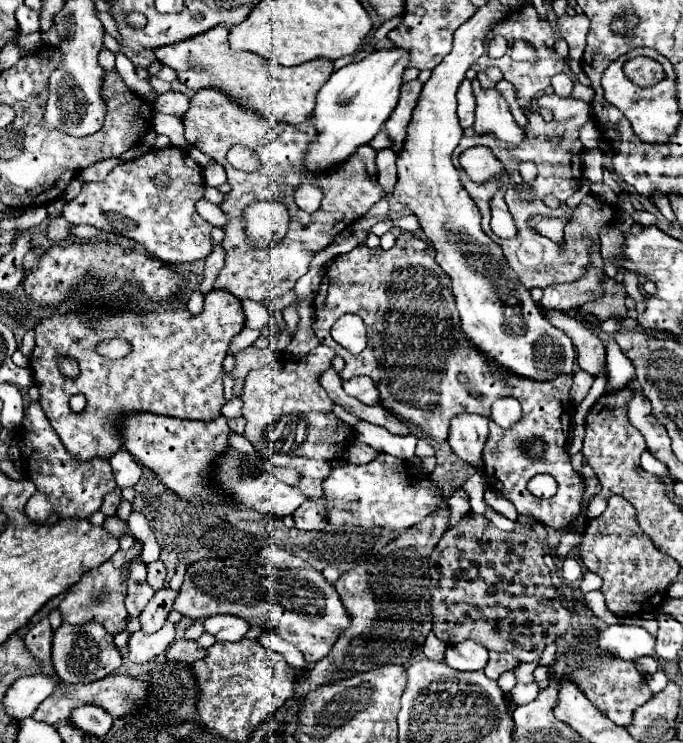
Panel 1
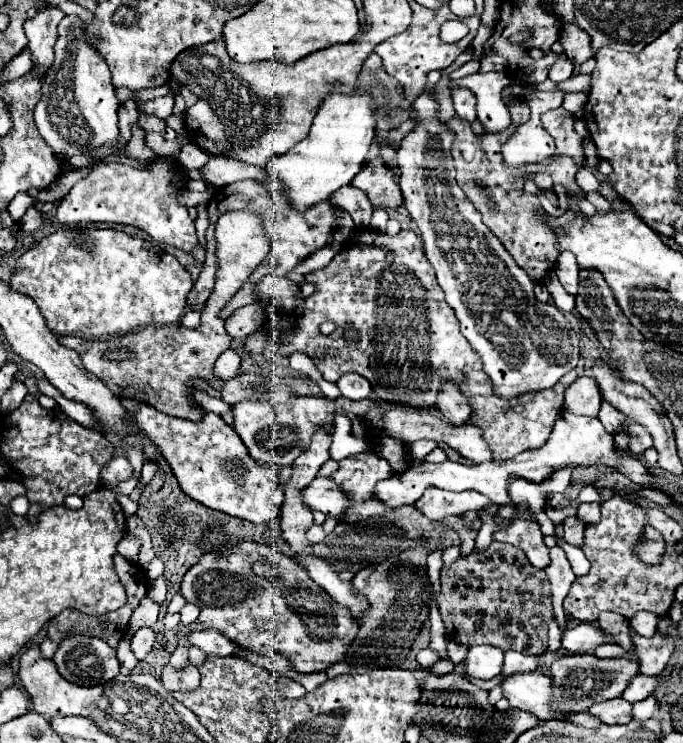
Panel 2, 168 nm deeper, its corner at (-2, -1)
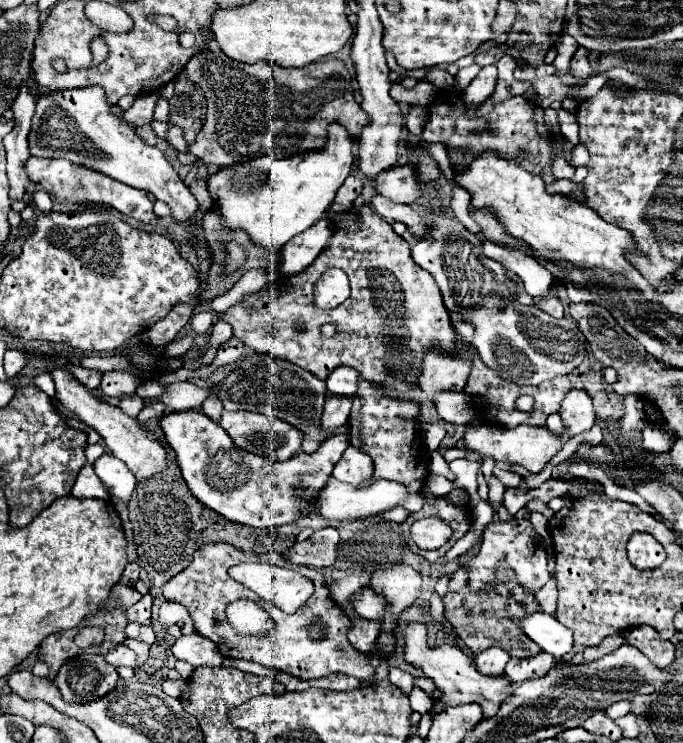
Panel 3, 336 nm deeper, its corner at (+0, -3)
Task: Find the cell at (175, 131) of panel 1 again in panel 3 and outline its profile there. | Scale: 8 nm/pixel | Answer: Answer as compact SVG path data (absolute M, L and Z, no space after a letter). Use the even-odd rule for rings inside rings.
M158 92L158 104L156 104L156 120L160 122L168 122L170 120L170 106L168 106L168 100L164 100Z

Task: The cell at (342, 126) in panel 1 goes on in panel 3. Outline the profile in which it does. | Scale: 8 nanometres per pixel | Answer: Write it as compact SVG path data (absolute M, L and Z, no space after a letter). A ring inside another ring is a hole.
M330 122L324 148L304 152L304 154L294 154L286 162L276 162L276 158L272 158L272 156L260 156L260 158L254 158L248 162L240 162L236 166L228 166L228 168L216 172L214 176L210 176L208 190L210 190L212 198L216 200L216 204L220 206L224 224L230 230L242 228L250 234L250 238L256 244L264 244L264 246L272 248L274 252L280 252L280 248L292 236L304 232L306 228L310 228L314 222L318 222L324 216L328 206L334 202L336 190L344 184L344 178L348 178L348 174L352 174L352 166L356 164L356 154L354 154L356 146L358 146L358 142L348 134L348 130L344 126L340 126L338 122Z

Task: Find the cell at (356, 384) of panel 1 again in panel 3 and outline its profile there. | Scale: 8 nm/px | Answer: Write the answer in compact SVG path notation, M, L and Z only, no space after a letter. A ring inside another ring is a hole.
M340 366L326 380L328 392L334 396L354 396L358 378L360 378L360 374L356 370L352 370L348 366Z

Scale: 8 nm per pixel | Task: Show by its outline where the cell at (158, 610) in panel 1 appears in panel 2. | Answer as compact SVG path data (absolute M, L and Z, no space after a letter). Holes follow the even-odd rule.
M140 628L130 640L132 652L138 660L144 660L148 656L148 652L152 650L152 644L154 644L154 630L152 628Z

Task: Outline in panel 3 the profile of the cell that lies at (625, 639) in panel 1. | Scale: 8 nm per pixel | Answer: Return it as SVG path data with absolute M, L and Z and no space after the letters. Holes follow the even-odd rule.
M544 612L526 616L520 622L520 628L528 638L532 638L544 652L552 654L554 658L566 656L574 646L572 630L560 626L560 622L554 616L548 616Z

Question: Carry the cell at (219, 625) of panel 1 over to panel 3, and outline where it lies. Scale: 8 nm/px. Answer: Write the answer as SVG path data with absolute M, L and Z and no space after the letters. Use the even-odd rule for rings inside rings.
M196 632L190 636L180 636L174 642L172 652L178 660L184 660L184 662L192 664L194 668L222 666L222 662L224 662L224 656L220 654L220 650L216 650L216 644L200 634L196 634Z

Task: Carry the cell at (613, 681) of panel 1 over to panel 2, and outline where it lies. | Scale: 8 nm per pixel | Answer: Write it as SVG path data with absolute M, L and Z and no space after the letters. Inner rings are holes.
M614 698L602 704L594 704L594 708L590 708L590 714L596 716L598 720L606 722L606 724L624 724L630 722L632 716L632 704L622 700L622 698Z

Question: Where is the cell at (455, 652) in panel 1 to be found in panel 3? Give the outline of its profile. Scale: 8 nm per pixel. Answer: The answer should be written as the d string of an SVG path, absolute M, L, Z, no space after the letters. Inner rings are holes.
M488 648L484 652L480 652L474 662L476 662L476 668L480 670L480 674L486 674L486 676L500 676L504 674L504 666L508 662L508 654L500 648Z

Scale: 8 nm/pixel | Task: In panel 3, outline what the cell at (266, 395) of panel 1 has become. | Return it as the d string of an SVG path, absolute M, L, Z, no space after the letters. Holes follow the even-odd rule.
M222 412L220 426L230 434L230 438L234 440L234 444L238 448L244 448L244 450L258 454L258 456L268 456L276 462L284 462L284 460L292 458L294 454L298 454L300 442L304 438L300 434L300 430L296 430L292 424L288 424L280 418L264 416L260 412Z

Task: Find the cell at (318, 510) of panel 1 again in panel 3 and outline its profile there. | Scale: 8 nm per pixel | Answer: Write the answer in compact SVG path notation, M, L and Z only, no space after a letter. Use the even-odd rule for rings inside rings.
M322 528L316 530L304 542L294 542L288 550L288 560L294 564L326 568L334 564L338 544L340 544L340 536L336 528Z

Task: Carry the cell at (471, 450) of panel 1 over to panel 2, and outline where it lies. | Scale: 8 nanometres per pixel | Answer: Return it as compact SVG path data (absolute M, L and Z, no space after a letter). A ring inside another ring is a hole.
M452 380L442 382L440 394L436 398L436 410L440 410L442 418L446 418L452 424L464 424L470 420L470 414L472 414L472 408L466 396Z

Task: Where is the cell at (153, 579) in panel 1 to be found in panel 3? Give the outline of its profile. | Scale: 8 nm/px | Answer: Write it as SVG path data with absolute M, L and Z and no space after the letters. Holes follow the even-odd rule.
M146 594L142 596L142 600L132 606L132 610L126 610L128 612L128 622L140 622L140 624L150 624L150 616L152 616L152 596Z

